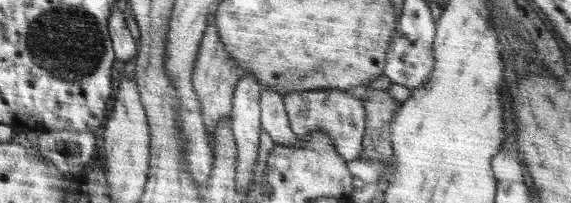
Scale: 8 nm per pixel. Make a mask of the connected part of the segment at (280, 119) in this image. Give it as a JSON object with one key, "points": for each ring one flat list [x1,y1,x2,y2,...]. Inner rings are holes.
{"points":[[262,88,259,100,261,127,278,145,301,146,300,136,290,129,283,96,272,88]]}

